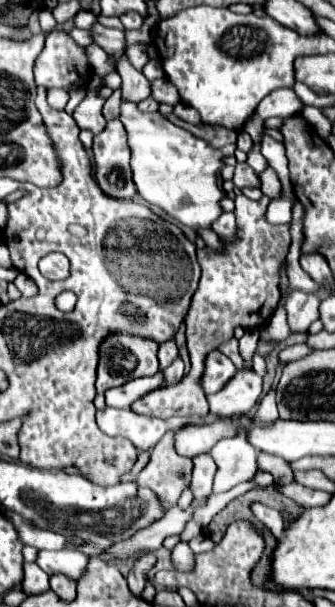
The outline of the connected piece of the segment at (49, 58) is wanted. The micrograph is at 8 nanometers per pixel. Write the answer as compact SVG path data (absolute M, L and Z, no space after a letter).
M66 31L50 33L44 43L44 51L34 63L34 81L42 87L68 89L70 83L84 85L90 69L84 49L78 47Z

